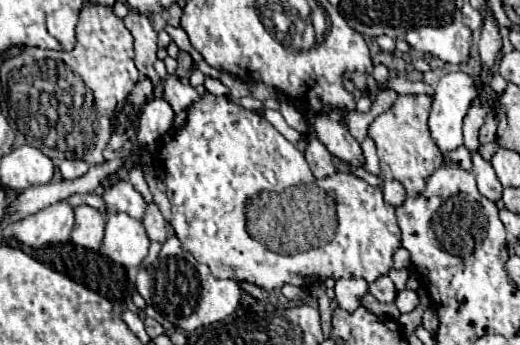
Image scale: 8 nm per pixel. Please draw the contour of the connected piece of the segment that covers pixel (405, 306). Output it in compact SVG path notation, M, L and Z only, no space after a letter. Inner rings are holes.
M401 290L401 292L397 294L395 304L397 304L399 312L411 312L411 310L415 310L415 308L419 306L419 296L417 296L417 292Z

